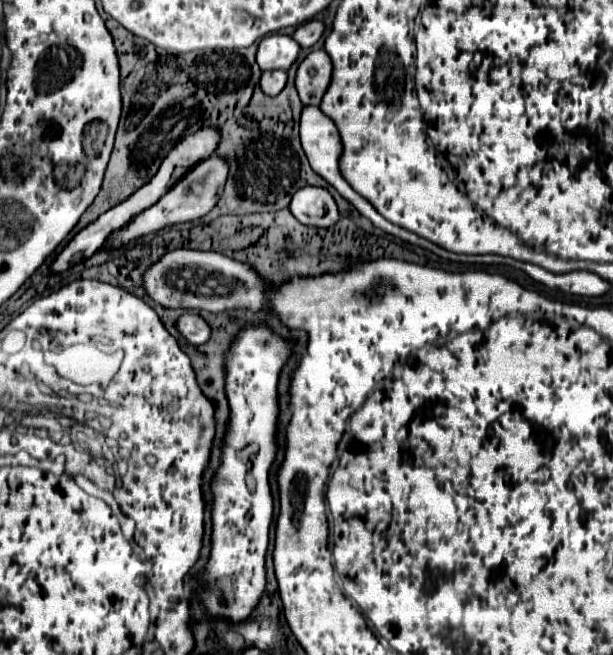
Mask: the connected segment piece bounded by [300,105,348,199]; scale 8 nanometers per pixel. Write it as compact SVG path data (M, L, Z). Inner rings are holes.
M306 105L300 115L300 141L310 161L310 167L346 199L348 185L338 171L342 143L334 121L324 115L318 107Z

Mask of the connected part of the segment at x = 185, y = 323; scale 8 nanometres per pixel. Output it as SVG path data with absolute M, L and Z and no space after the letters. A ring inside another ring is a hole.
M184 313L176 321L176 329L192 345L202 345L206 341L206 337L210 337L210 327L198 313Z

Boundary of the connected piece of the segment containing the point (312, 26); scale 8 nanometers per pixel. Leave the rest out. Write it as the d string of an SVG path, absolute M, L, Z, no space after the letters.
M312 19L312 21L306 21L306 23L298 25L298 27L294 29L294 33L292 33L292 39L294 39L300 47L312 47L312 45L320 39L322 31L324 31L322 21Z

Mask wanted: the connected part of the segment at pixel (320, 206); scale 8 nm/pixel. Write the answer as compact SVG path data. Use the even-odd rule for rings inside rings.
M306 185L298 189L290 201L290 211L304 225L330 227L338 221L338 207L334 197L322 187Z

